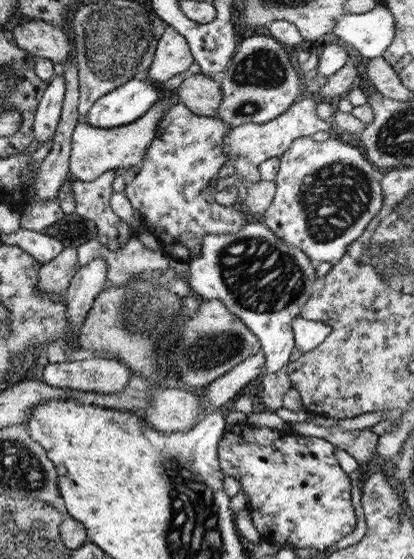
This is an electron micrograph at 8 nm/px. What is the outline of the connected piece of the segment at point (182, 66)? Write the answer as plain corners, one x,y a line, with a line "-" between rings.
166,25
163,28
159,38
154,40
153,47
155,53
153,54
152,62
141,75
142,79
148,81
150,84
161,85
168,80
168,78
172,78
174,74
184,72
193,62
193,56
191,55
186,39
181,34
178,34
171,26

